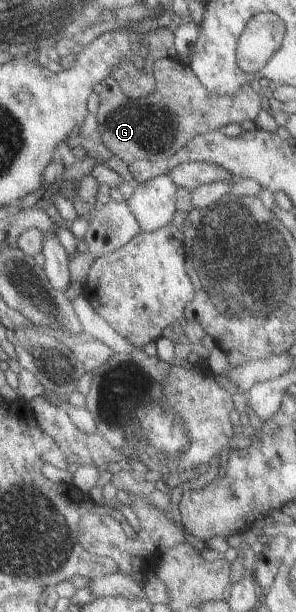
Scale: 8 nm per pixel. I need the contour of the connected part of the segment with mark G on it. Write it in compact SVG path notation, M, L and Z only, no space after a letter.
M177 58L157 59L152 64L152 77L155 82L154 88L145 96L141 94L139 98L121 93L117 85L118 81L114 81L111 76L99 82L103 88L98 93L99 105L95 113L97 120L95 134L99 135L99 143L104 144L113 156L117 156L127 165L132 160L165 160L174 155L191 137L207 131L219 131L225 124L240 125L245 120L253 121L259 110L264 107L264 93L256 93L249 85L243 85L232 95L211 94L196 79L188 64Z

